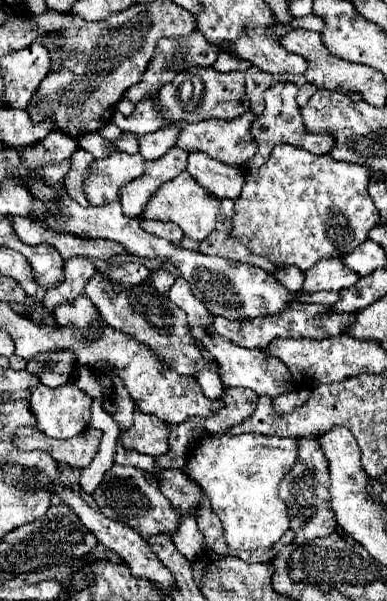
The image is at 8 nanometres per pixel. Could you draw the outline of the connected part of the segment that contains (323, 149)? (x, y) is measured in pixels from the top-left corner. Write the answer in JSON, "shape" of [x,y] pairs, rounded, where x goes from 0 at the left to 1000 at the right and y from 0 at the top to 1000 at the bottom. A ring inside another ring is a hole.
{"shape":[[[716,138],[716,141],[705,141],[700,148],[690,148],[690,151],[685,151],[685,178],[690,178],[690,181],[685,181],[680,191],[695,188],[695,198],[680,198],[680,195],[674,195],[674,198],[664,198],[664,201],[654,205],[649,221],[654,221],[654,231],[659,231],[659,238],[664,238],[664,255],[654,258],[649,268],[638,268],[633,281],[664,281],[664,278],[685,275],[690,265],[695,265],[695,255],[705,251],[705,245],[711,245],[716,238],[747,238],[747,241],[773,245],[773,248],[788,248],[788,251],[798,251],[798,255],[809,255],[809,258],[845,258],[845,255],[860,248],[866,231],[860,231],[850,221],[804,221],[804,218],[788,215],[783,195],[778,195],[778,188],[773,188],[773,175],[762,171],[757,138]]]}

